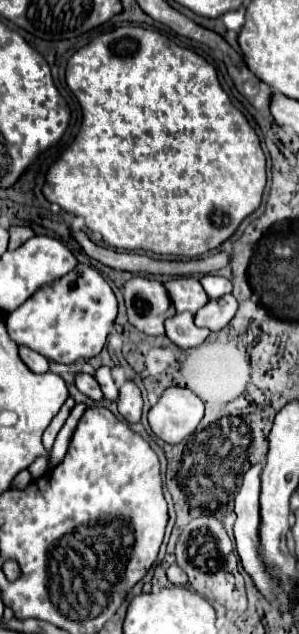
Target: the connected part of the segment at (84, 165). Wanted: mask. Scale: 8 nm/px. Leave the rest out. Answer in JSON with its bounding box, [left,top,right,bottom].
[42,26,266,258]

